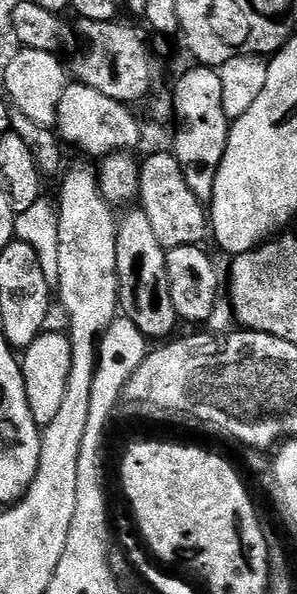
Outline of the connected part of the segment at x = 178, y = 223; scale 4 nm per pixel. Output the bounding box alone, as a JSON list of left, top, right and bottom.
[138,150,212,248]

